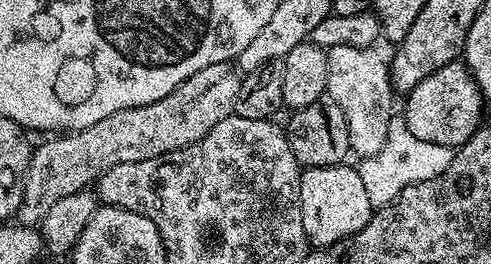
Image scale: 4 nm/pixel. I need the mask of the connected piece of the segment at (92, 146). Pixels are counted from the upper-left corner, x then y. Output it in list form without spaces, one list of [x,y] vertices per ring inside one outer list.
[[[232,63],[203,66],[199,74],[191,74],[191,78],[175,86],[167,98],[159,98],[159,102],[124,108],[115,114],[107,114],[107,118],[103,118],[103,122],[95,122],[95,126],[42,139],[45,141],[32,149],[23,177],[20,223],[40,225],[47,210],[51,210],[59,198],[86,191],[103,173],[111,170],[111,166],[159,158],[199,142],[211,126],[219,126],[223,118],[234,115],[240,85],[241,76]]]

